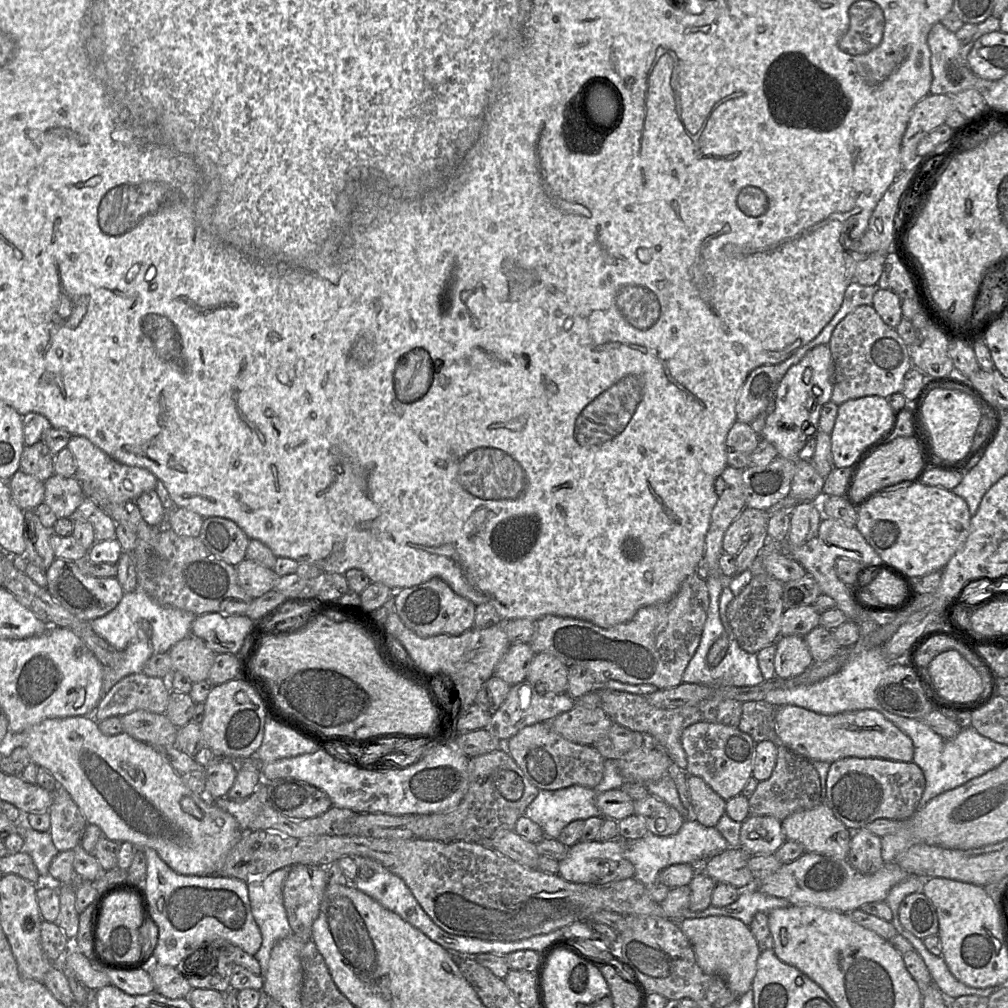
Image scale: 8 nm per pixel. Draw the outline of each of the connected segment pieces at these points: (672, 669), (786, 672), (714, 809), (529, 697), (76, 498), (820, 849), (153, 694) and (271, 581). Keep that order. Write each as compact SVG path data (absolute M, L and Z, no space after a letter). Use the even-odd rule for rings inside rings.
M696 570L682 582L670 600L639 609L626 623L603 628L578 618L546 615L536 620L535 633L529 644L535 654L549 653L568 667L580 665L586 668L593 675L596 687L604 687L608 680L616 680L628 684L651 684L658 690L672 688L682 682L682 675L699 645L708 607L706 579L703 579Z
M780 636L775 643L775 676L791 678L808 670L814 660L802 636Z
M688 775L687 787L691 798L691 818L706 827L715 827L725 813L726 801L701 777Z
M525 679L510 687L506 699L491 715L491 720L485 729L506 743L524 727L539 722L548 722L555 716L573 709L575 705L576 699L569 694L553 692L547 692L545 695L539 694L534 684Z
M52 475L44 481L44 502L58 519L72 518L74 512L86 497L76 477Z
M825 802L812 809L796 811L783 819L781 823L785 838L800 843L805 852L847 859L853 832L834 816Z
M143 672L130 674L101 698L93 717L99 722L136 710L165 714L170 692L169 682L163 678L147 676Z
M249 559L242 560L235 567L239 585L252 599L274 589L279 578L273 569L266 568Z

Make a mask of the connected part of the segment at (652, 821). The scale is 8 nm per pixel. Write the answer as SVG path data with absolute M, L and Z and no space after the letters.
M653 795L635 800L634 814L645 821L649 834L657 836L676 834L686 820L675 808Z

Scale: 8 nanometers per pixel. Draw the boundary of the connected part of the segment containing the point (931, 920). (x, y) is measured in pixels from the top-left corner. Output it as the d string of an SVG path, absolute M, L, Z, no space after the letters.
M922 891L911 893L902 900L898 917L902 927L919 939L938 934L936 910Z

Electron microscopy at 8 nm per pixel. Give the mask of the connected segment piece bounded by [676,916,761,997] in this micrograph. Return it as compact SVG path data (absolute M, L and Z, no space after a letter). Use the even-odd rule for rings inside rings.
M728 916L680 919L676 922L690 941L697 963L705 973L722 977L737 997L752 989L761 951L749 926Z

